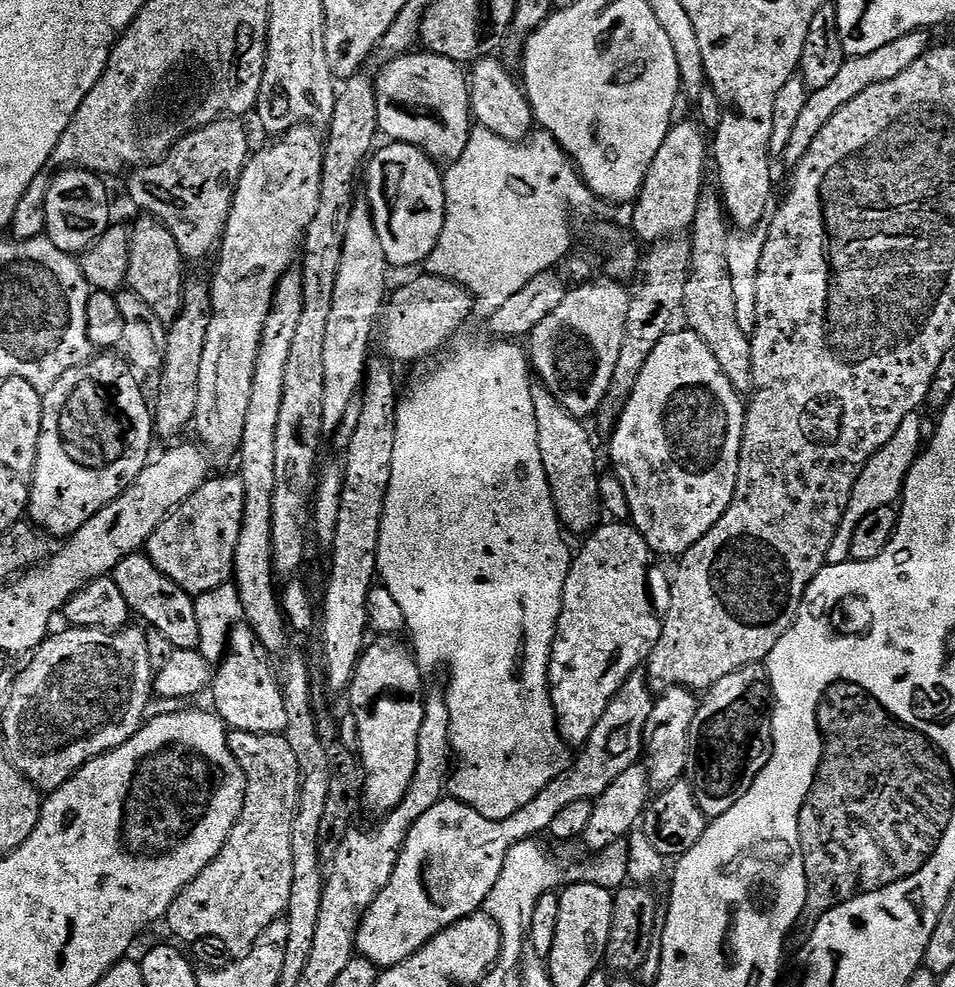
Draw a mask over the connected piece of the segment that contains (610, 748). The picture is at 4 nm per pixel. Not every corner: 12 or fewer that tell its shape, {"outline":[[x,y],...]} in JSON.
{"outline":[[632,672],[522,810],[441,798],[360,919],[385,970],[479,913],[513,844],[638,763],[654,692]]}

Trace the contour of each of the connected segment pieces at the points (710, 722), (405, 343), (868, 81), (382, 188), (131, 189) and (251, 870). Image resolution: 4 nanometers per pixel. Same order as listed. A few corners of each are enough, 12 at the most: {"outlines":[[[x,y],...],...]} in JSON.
{"outlines":[[[751,664],[703,693],[686,779],[726,814],[772,754],[772,683]],[[429,272],[400,287],[383,355],[414,362],[470,316],[474,298]],[[924,30],[847,57],[809,91],[783,159],[794,166],[862,90],[898,78],[930,47]],[[379,147],[364,172],[393,269],[442,234],[443,173],[423,149]],[[245,121],[185,134],[128,196],[185,261],[217,251],[249,159]],[[232,730],[246,782],[220,853],[166,925],[233,957],[288,911],[300,767]]]}

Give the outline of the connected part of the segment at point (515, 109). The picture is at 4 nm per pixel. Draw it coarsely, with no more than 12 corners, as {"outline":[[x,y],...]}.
{"outline":[[495,55],[470,68],[473,121],[524,142],[534,117],[523,87]]}

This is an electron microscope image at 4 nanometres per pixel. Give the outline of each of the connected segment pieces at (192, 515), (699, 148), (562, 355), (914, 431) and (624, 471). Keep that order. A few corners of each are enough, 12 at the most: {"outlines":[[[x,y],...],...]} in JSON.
{"outlines":[[[210,478],[146,555],[193,597],[233,579],[244,483]],[[673,123],[631,205],[637,241],[691,229],[710,140]],[[569,287],[530,335],[530,368],[571,416],[610,390],[632,297]],[[919,411],[866,462],[828,564],[849,563],[858,522],[901,499],[922,451]],[[669,331],[610,433],[649,553],[734,498],[746,404]]]}

